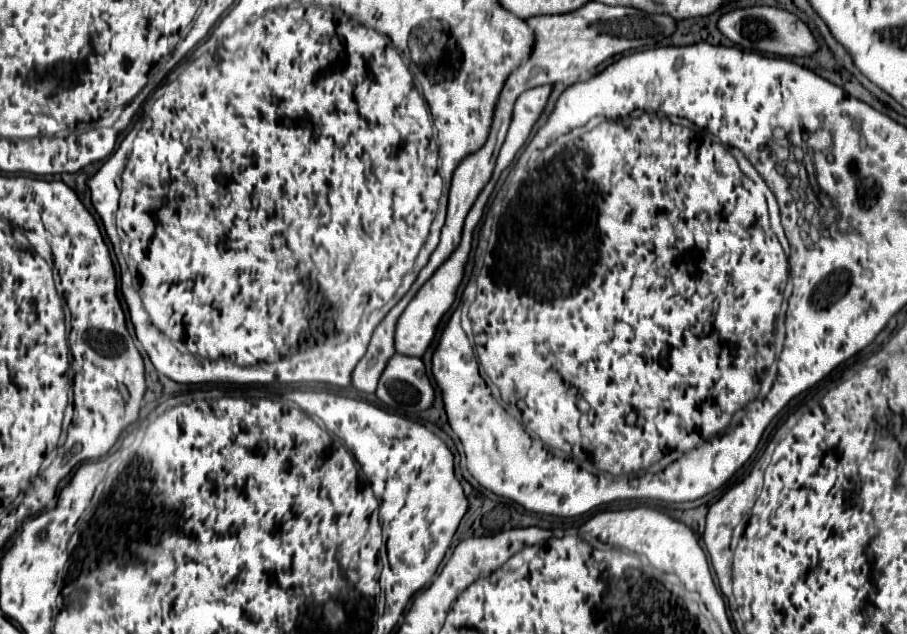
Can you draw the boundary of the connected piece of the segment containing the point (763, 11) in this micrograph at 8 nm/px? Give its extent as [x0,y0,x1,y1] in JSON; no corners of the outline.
[718,6,818,56]

